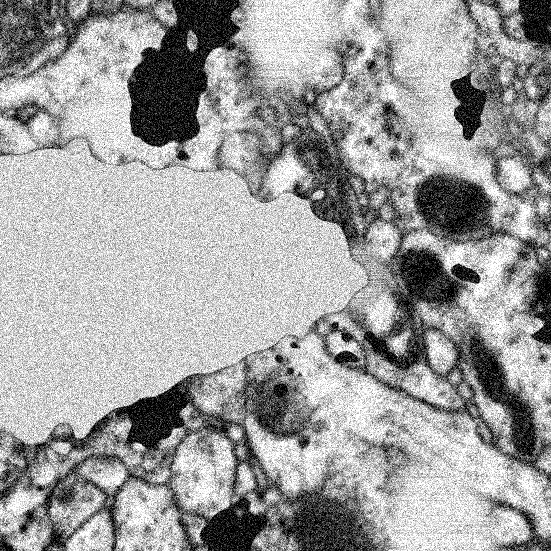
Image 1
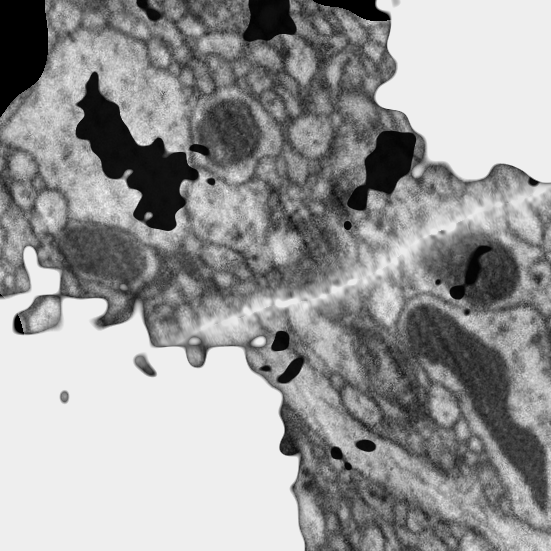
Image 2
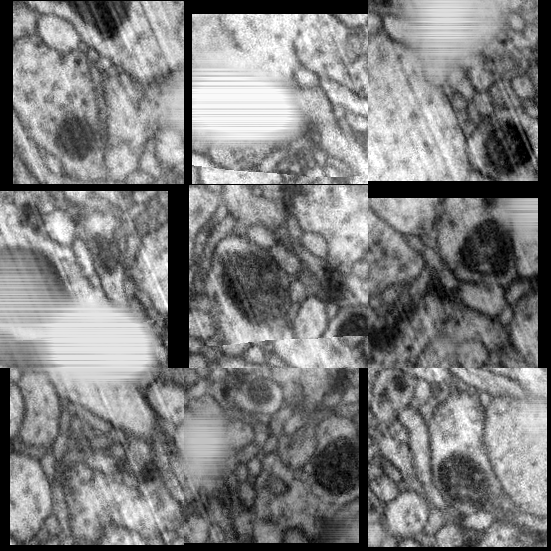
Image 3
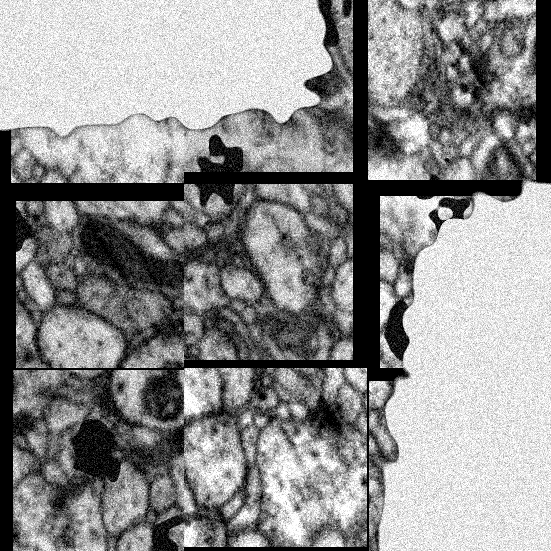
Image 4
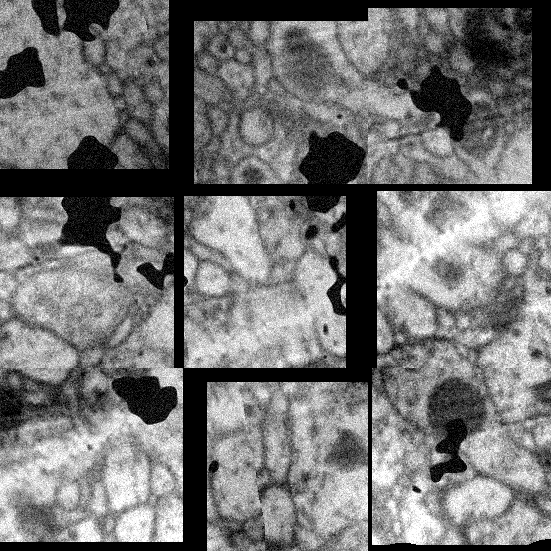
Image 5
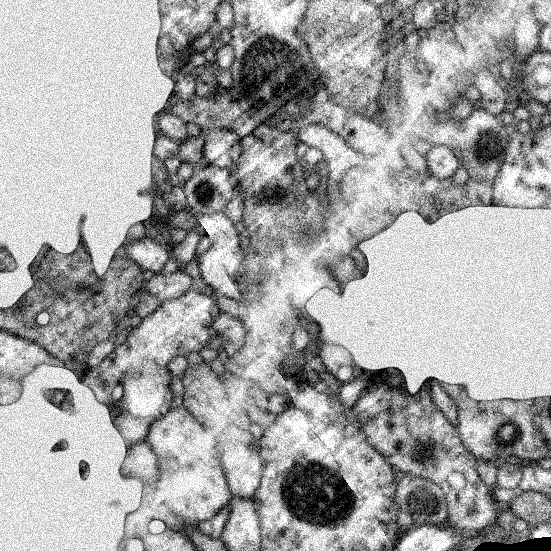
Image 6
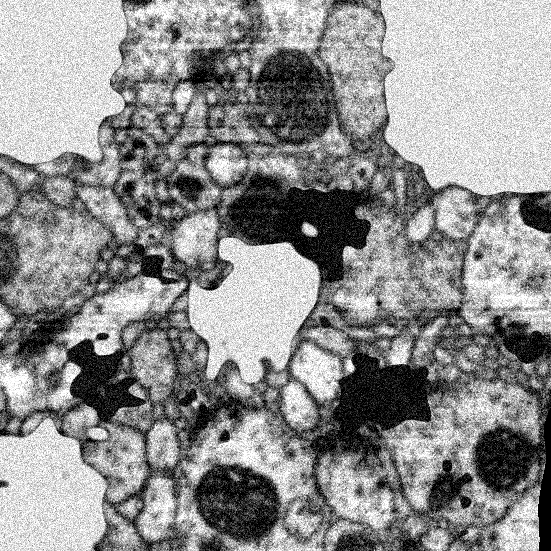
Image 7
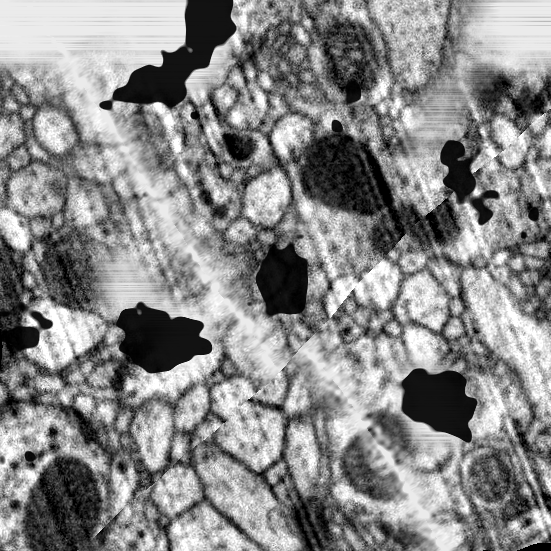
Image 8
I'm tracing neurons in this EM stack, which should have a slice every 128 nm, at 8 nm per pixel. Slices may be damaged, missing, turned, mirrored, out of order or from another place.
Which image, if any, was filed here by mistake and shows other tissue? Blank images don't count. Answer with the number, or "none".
none

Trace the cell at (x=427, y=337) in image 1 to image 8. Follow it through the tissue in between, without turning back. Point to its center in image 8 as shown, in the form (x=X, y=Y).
(x=422, y=300)

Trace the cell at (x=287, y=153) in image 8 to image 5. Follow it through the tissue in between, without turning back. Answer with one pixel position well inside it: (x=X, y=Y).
(x=255, y=125)

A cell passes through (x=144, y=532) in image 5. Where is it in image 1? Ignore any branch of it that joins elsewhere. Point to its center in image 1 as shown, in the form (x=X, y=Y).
(x=93, y=546)

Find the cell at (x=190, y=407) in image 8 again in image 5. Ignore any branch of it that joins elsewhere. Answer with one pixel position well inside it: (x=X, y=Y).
(x=163, y=437)

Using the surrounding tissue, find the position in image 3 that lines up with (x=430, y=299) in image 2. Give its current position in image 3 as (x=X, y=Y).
(x=358, y=302)

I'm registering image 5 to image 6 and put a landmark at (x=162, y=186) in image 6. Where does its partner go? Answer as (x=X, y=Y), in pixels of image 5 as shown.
(x=162, y=146)

